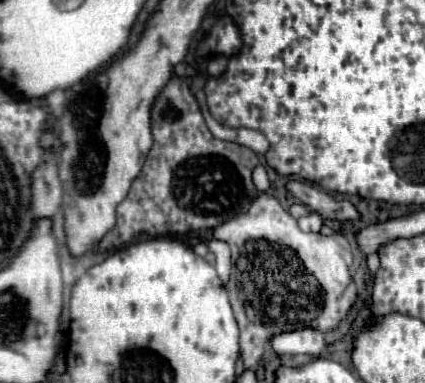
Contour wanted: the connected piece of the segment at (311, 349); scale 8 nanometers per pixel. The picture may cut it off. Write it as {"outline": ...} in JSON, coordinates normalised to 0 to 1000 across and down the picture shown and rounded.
{"outline":[[[704,859],[685,869],[661,869],[656,880],[638,885],[638,906],[647,922],[666,927],[727,927],[727,932],[751,932],[765,916],[765,880],[746,859]]]}

